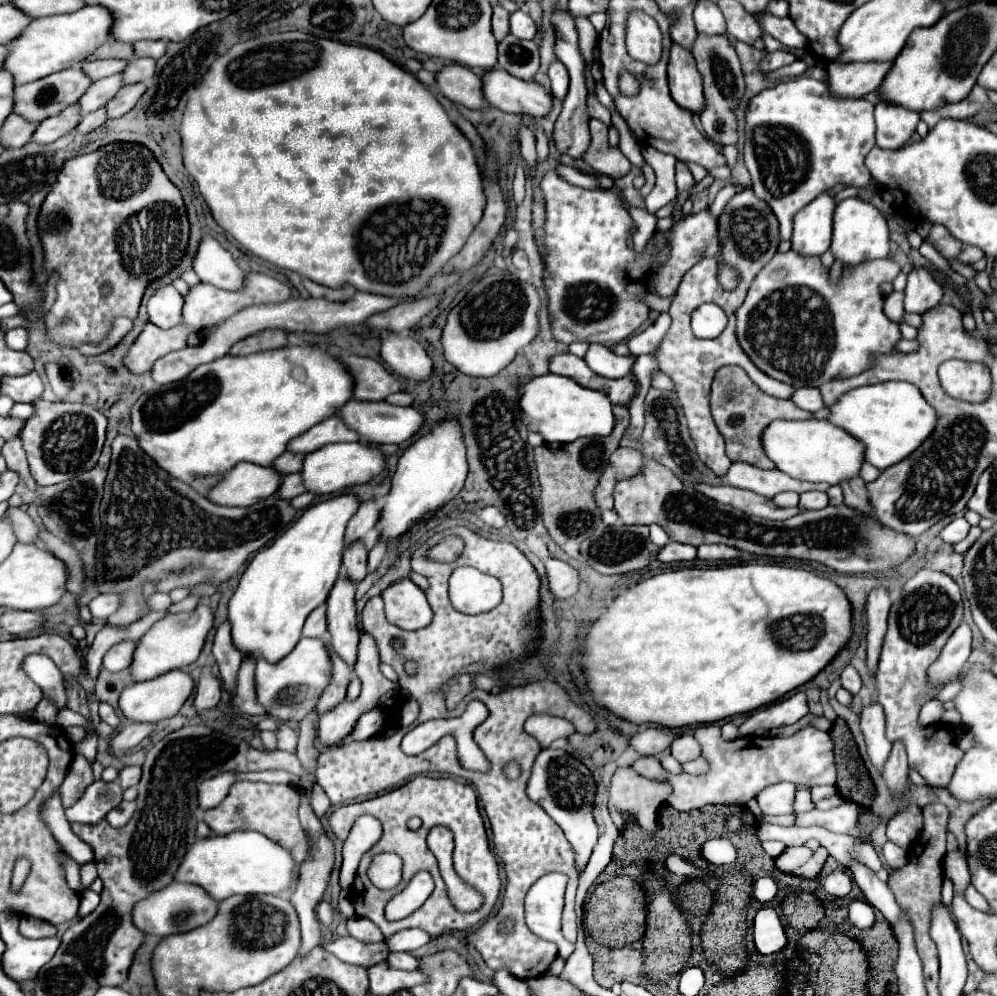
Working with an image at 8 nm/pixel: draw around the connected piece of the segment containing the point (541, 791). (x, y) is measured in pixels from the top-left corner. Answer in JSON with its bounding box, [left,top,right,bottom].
[526,749,600,873]

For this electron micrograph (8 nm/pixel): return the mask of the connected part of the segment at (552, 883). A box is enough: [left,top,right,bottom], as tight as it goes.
[526,873,574,959]

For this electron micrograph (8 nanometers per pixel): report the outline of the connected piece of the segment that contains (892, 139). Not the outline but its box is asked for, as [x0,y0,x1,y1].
[876,103,920,149]

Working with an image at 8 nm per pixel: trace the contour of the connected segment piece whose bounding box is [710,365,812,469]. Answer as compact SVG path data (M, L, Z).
M736 365L720 367L716 371L716 377L712 383L710 407L712 407L714 423L726 441L726 455L732 461L744 461L760 469L774 469L774 463L766 457L764 449L760 447L760 433L766 429L766 425L774 419L810 419L812 417L808 411L798 409L792 401L782 401L760 391L750 381L746 371Z

